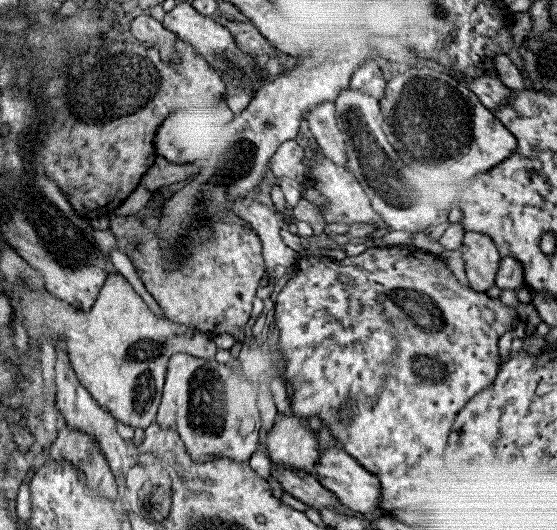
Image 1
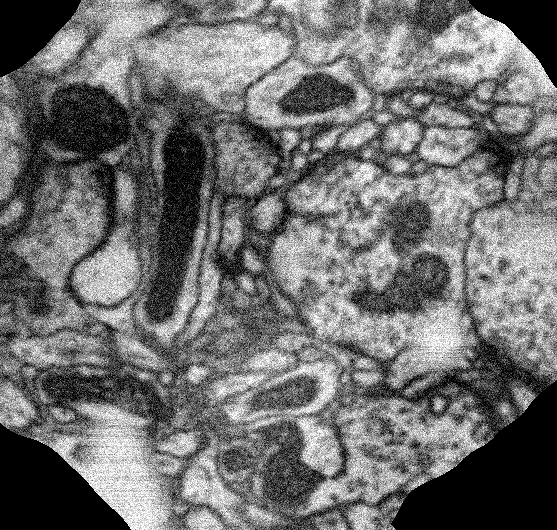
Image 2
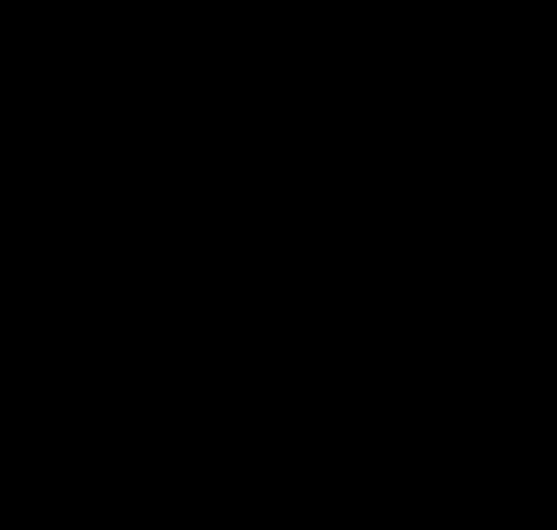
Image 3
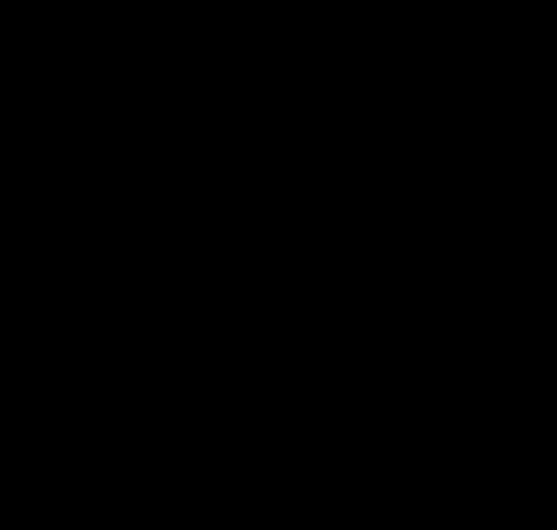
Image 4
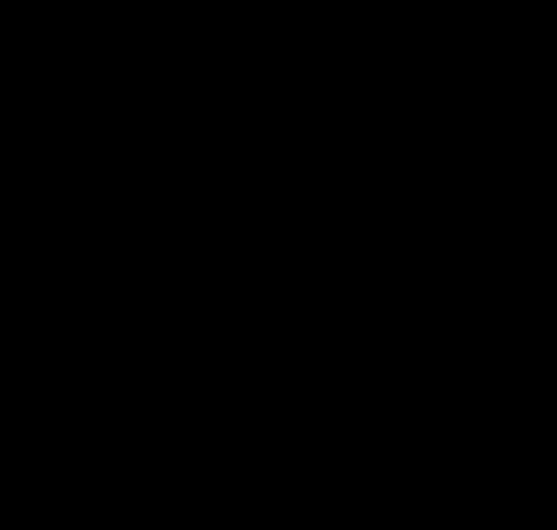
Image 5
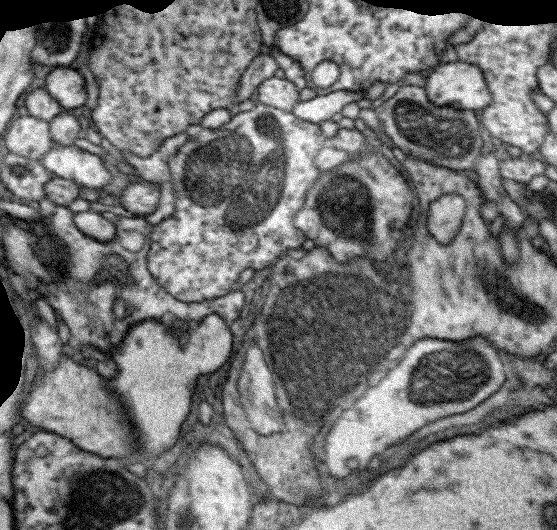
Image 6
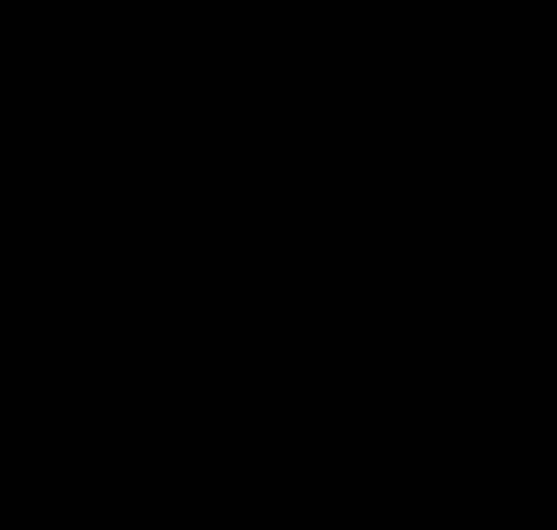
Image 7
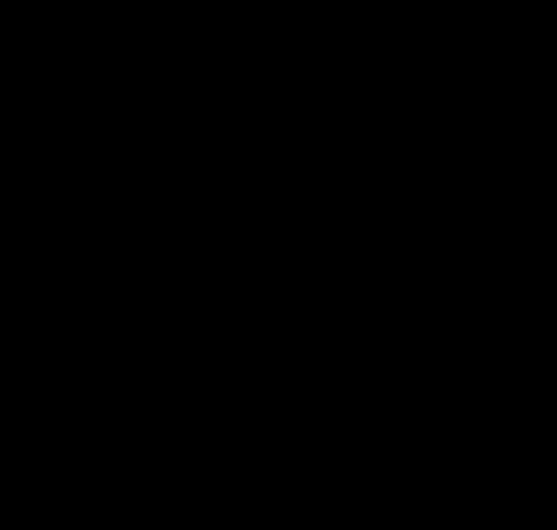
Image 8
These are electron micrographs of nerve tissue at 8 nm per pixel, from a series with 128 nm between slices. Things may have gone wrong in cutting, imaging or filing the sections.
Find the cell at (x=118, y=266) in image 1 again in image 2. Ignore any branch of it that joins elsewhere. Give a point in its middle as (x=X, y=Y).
(x=289, y=96)

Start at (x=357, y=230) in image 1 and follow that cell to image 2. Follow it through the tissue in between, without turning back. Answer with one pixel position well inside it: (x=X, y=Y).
(x=307, y=354)

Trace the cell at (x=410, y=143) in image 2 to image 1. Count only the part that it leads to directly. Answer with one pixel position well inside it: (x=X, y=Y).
(x=287, y=440)

